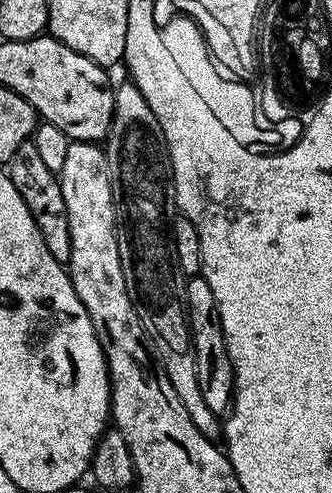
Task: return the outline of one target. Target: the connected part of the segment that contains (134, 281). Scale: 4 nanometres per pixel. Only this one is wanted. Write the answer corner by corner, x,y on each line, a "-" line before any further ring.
125,80
122,86
114,89
115,108
113,122
103,142
105,159
109,165
109,179
113,193
113,207
117,213
117,239
119,240
119,264
123,268
123,280
127,284
127,296
131,296
131,304
139,316
149,338
150,347
161,363
163,372
167,372
167,380
171,380
171,388
175,388
175,396
179,396
183,408
187,408
187,416
191,416
191,424
203,432
210,440
217,440
223,434
222,419
203,400
203,391
199,389
199,368
195,368
195,348
189,329
189,315
185,309
185,284
187,275
181,271
179,256
175,252
173,239
173,219
177,197
173,187
173,165
169,159
169,149
163,136
163,128
151,112
151,104
143,100
143,92
134,86
132,81

